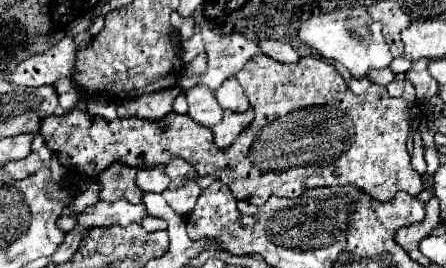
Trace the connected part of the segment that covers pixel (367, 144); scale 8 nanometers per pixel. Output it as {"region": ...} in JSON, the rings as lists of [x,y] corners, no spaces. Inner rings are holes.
{"region":[[[256,55],[240,69],[240,73],[236,73],[236,79],[240,81],[248,97],[255,119],[240,133],[240,137],[234,141],[234,145],[230,145],[230,149],[218,149],[214,145],[212,129],[206,129],[184,115],[168,113],[166,117],[162,117],[162,121],[128,117],[114,119],[110,123],[102,117],[92,117],[86,111],[84,103],[78,103],[78,109],[68,111],[64,117],[46,117],[42,121],[40,133],[44,135],[46,145],[58,155],[60,163],[78,173],[100,175],[112,163],[122,163],[128,167],[154,167],[166,165],[170,159],[182,157],[196,167],[200,177],[218,177],[224,185],[230,187],[232,195],[238,201],[248,201],[258,207],[264,205],[272,195],[294,199],[300,197],[304,191],[322,185],[338,187],[350,183],[376,201],[390,201],[390,197],[394,197],[398,191],[406,191],[410,195],[418,195],[422,191],[422,179],[412,169],[410,155],[406,151],[406,139],[410,131],[414,131],[414,127],[410,125],[410,105],[404,99],[390,97],[386,87],[372,83],[366,93],[354,95],[346,85],[344,77],[334,69],[334,65],[316,57],[302,57],[298,63],[286,65],[266,55]],[[267,124],[270,124],[270,163],[252,163],[254,139]]]}

